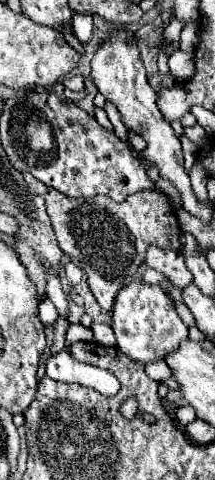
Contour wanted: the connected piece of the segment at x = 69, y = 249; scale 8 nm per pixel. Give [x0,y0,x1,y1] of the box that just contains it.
[24,173,180,309]

